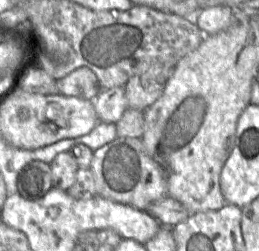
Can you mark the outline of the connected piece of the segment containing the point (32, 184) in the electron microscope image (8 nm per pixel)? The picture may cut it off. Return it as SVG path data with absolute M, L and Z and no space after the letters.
M34 160L27 164L17 178L18 193L28 201L43 198L52 188L50 164Z

